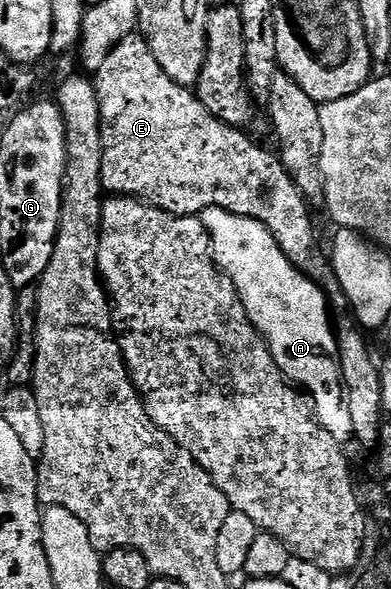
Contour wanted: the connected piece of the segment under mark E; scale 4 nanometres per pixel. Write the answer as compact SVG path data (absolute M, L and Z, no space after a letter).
M140 34L128 35L95 73L99 97L101 132L103 133L103 185L110 196L127 195L150 203L172 215L200 216L208 207L218 207L265 224L288 259L309 276L325 293L334 312L350 310L349 299L333 271L332 262L317 248L317 231L313 228L310 200L295 185L276 154L264 151L248 139L244 130L219 121L197 100L190 88L181 87L163 69Z

